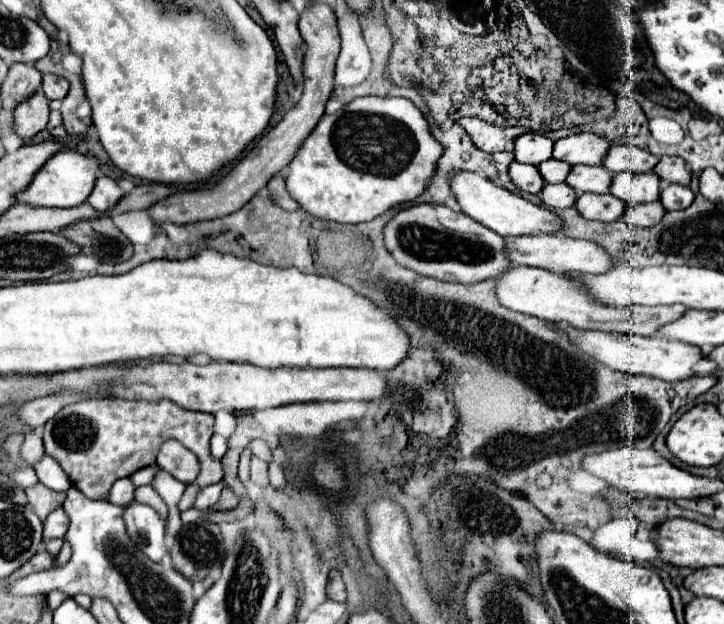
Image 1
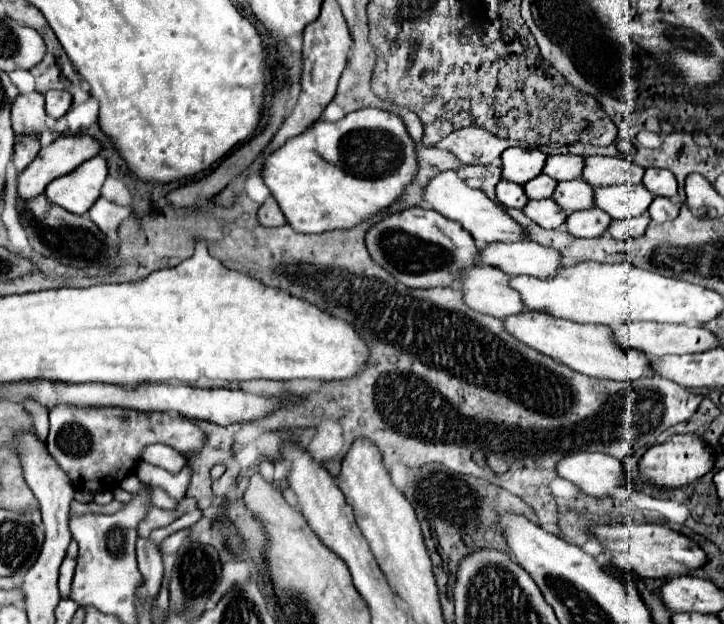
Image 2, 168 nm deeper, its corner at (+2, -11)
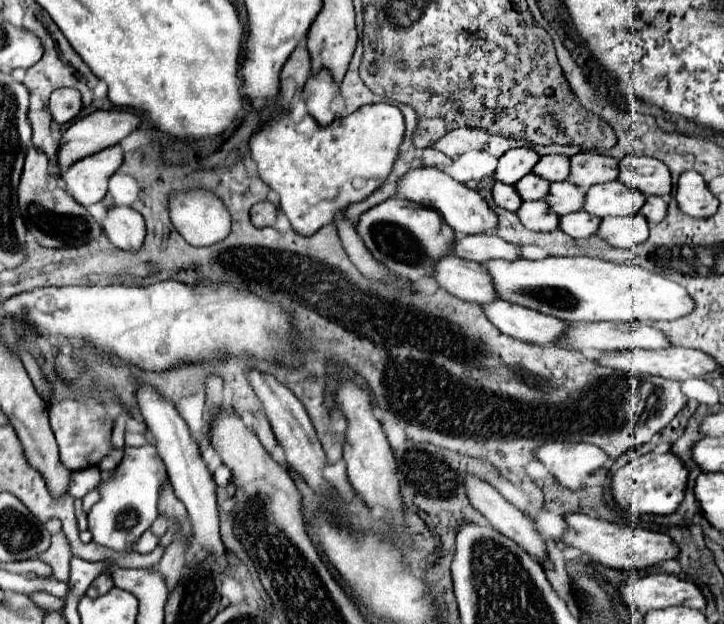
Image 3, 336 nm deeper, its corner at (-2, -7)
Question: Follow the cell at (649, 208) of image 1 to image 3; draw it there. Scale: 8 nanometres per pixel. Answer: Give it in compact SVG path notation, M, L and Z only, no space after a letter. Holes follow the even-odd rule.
M634 214L626 218L604 218L598 232L608 244L616 248L636 248L638 242L648 238L648 220L644 214Z

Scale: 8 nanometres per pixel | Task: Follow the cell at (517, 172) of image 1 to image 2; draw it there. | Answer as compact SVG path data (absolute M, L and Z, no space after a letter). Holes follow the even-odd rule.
M506 180L498 182L498 186L496 186L496 198L506 208L524 208L526 202L528 202L528 198L524 194L524 188L520 184L506 182Z

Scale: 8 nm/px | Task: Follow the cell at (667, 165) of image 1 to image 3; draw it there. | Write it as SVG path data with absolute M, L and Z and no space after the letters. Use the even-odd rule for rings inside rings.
M626 156L620 160L620 180L644 192L646 196L664 196L668 198L672 192L672 178L664 162L656 158L638 158Z

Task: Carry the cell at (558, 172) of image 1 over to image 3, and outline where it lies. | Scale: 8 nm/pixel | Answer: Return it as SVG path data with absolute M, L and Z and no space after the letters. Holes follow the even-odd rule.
M530 172L516 182L516 190L522 200L544 200L546 192L550 190L550 182Z

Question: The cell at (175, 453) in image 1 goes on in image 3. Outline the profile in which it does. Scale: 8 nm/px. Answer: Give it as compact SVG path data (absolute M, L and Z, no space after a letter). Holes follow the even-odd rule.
M126 432L126 446L144 446L144 444L152 444L152 436L148 432Z

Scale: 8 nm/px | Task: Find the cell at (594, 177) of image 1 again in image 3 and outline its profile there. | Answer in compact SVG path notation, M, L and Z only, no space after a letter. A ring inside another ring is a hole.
M568 180L564 182L554 182L550 186L550 192L546 196L546 202L550 204L550 208L564 216L564 214L570 214L570 212L578 212L582 210L584 206L584 190L578 188L576 184L570 184Z

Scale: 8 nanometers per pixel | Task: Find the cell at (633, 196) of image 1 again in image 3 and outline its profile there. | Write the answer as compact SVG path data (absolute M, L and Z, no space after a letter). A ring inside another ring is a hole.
M620 180L596 184L586 192L584 210L606 218L606 216L632 216L642 210L646 196Z

